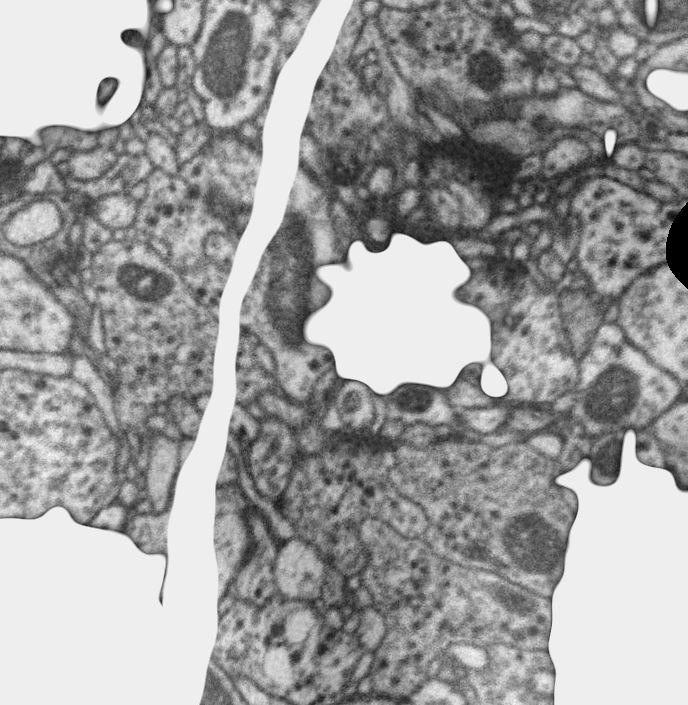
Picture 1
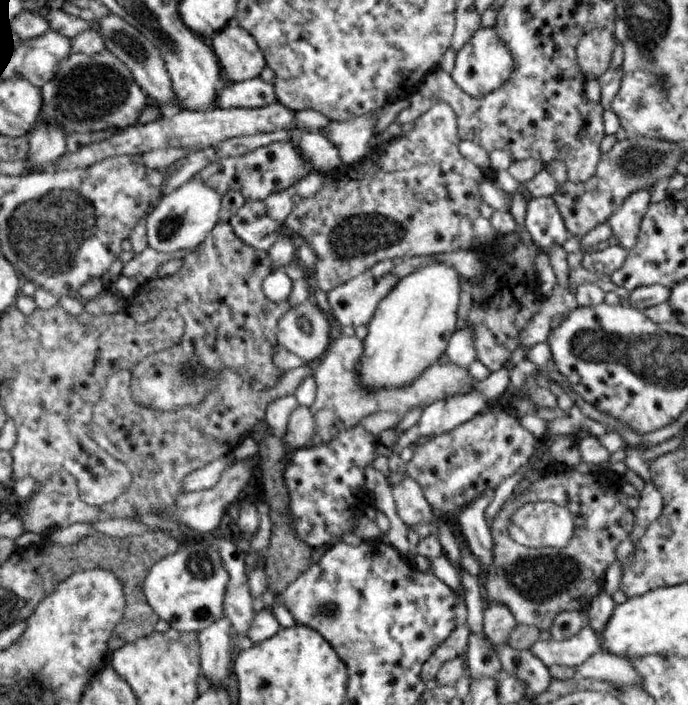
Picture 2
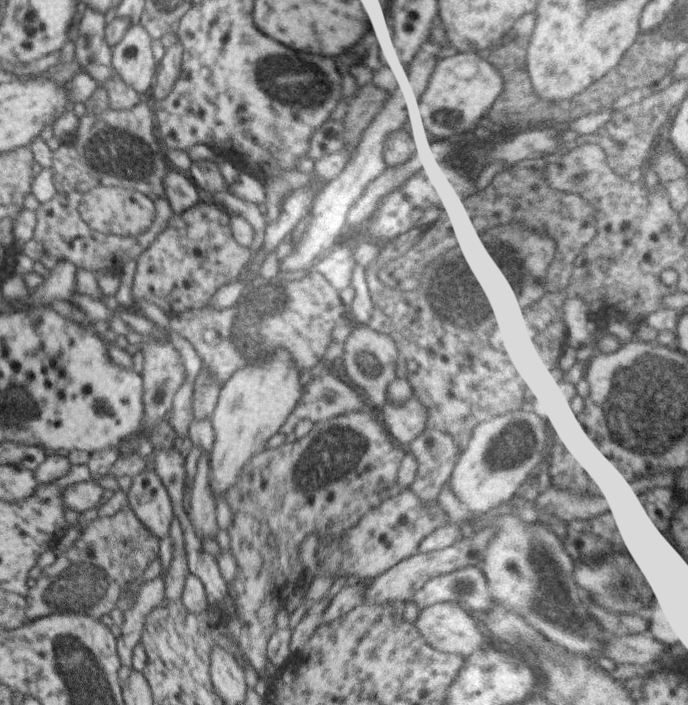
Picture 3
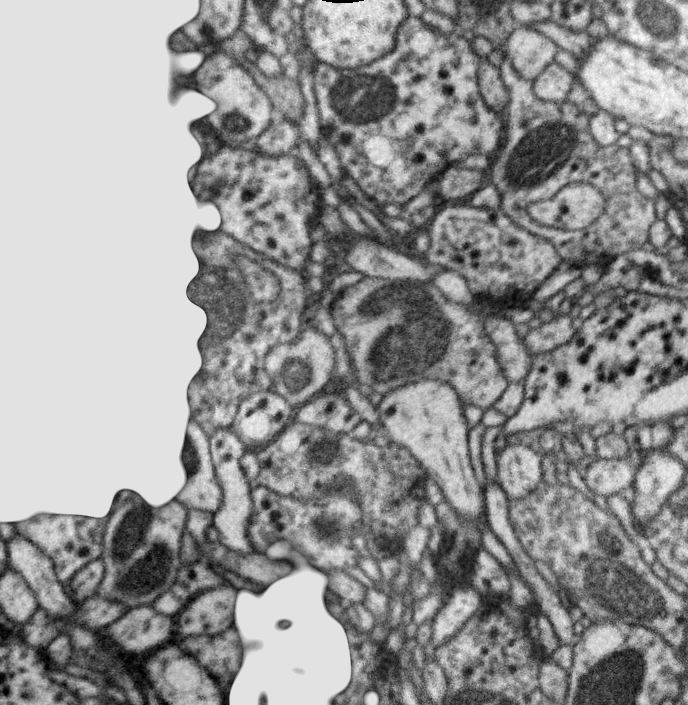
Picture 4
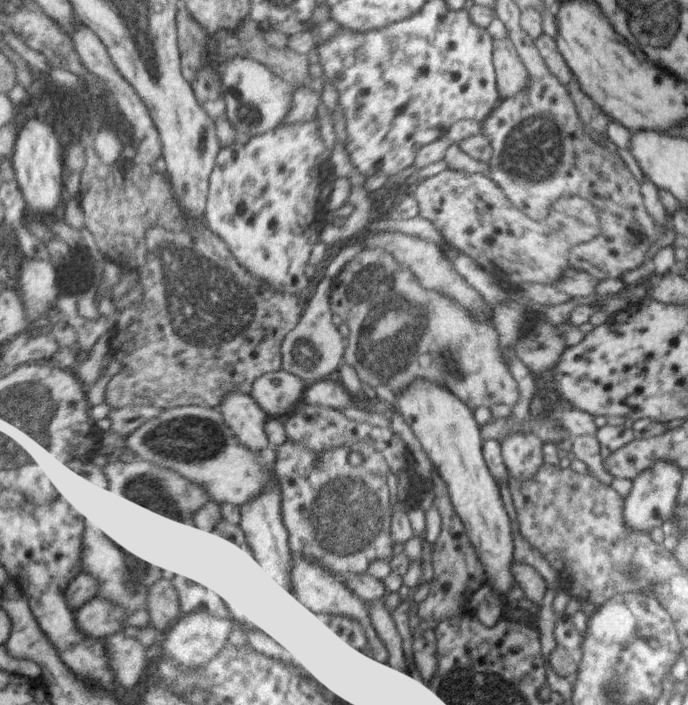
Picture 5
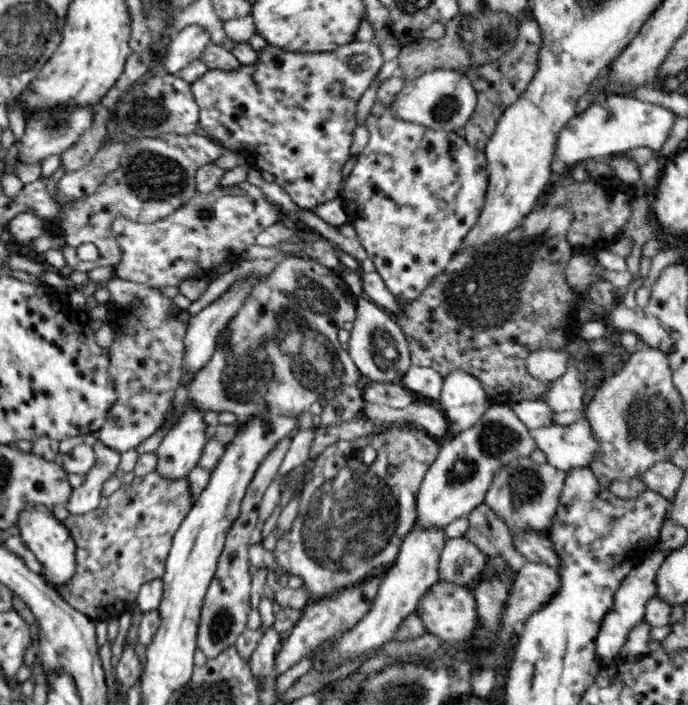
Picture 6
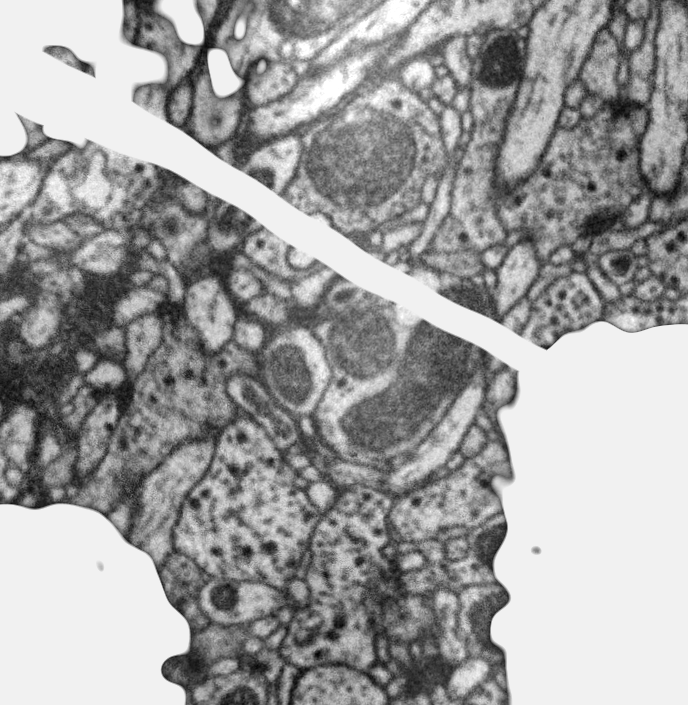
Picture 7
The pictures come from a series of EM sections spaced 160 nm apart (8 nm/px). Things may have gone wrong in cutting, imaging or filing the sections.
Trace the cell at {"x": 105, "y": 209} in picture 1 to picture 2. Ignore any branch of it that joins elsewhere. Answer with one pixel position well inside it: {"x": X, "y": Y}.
{"x": 543, "y": 222}

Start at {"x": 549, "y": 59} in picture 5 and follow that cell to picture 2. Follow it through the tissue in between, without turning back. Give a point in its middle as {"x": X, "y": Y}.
{"x": 497, "y": 621}

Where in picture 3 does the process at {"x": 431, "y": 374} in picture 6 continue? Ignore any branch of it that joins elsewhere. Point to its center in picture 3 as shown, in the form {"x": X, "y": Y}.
{"x": 405, "y": 423}

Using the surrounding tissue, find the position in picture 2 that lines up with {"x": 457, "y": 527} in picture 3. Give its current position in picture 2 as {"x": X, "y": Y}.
{"x": 231, "y": 157}

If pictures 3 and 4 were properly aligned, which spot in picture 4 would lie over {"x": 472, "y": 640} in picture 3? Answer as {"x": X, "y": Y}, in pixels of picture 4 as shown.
{"x": 175, "y": 629}

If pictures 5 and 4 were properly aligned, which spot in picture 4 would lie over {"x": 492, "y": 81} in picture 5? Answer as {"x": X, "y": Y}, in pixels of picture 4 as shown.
{"x": 483, "y": 111}

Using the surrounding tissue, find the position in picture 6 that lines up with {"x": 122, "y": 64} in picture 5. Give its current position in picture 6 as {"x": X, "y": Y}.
{"x": 589, "y": 82}

